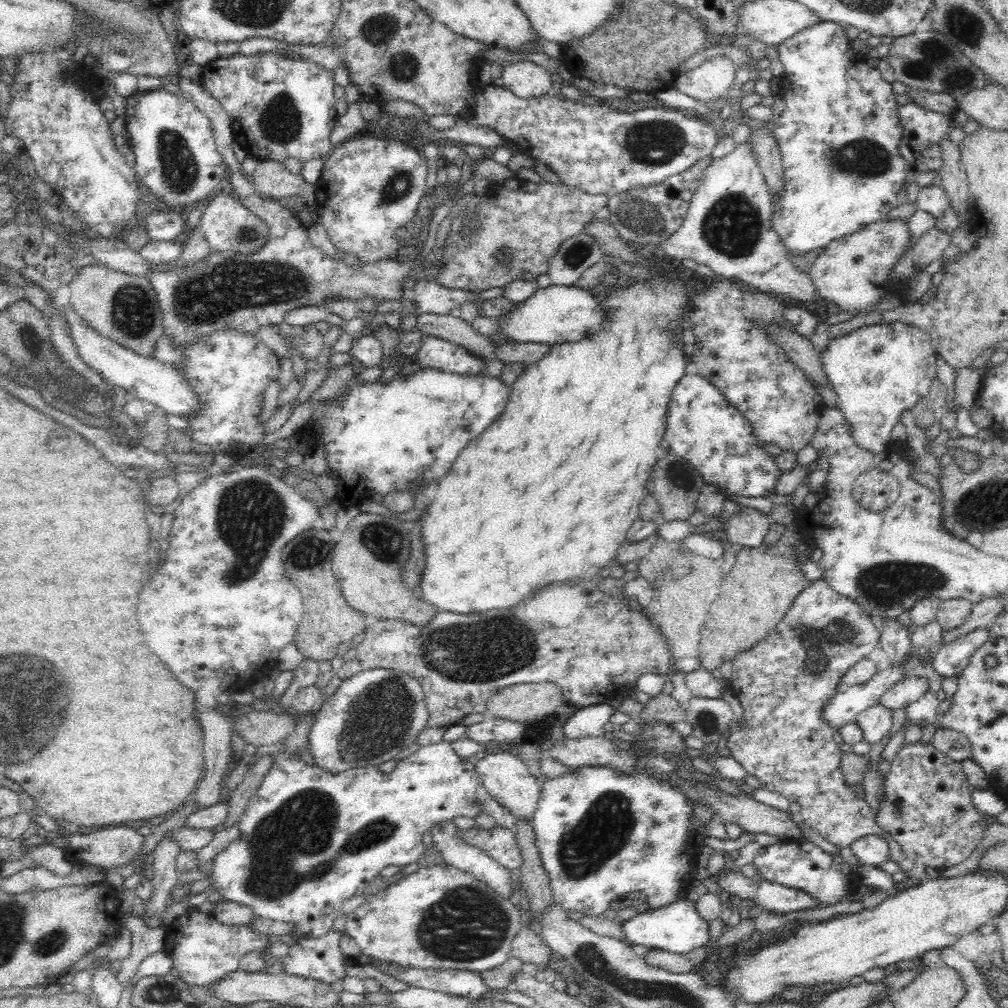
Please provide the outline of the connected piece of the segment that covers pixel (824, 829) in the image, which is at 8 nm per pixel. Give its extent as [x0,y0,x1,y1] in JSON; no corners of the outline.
[727,578,885,848]

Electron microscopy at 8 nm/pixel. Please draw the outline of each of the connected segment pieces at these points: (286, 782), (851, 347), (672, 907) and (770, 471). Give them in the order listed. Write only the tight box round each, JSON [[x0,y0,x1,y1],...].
[[206,740,516,940],[818,322,938,454],[623,898,709,956],[661,370,782,498]]

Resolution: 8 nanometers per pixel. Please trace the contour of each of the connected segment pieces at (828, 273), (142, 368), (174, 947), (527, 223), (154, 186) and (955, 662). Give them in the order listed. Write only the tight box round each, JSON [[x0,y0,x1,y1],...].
[[808,220,908,314],[67,321,197,418],[165,910,272,988],[436,182,608,291],[124,88,229,210],[933,625,990,676]]

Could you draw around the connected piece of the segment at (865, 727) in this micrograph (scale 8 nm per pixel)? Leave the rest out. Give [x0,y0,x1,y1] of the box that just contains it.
[857,704,892,744]

